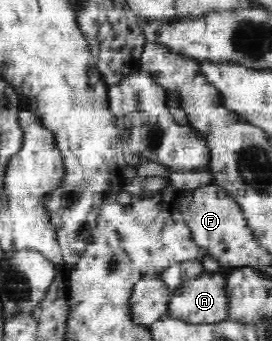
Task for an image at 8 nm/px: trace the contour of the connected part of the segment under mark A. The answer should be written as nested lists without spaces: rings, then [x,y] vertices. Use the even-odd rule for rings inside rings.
[[[202,273],[170,290],[166,314],[191,324],[219,322],[226,318],[224,276]]]

